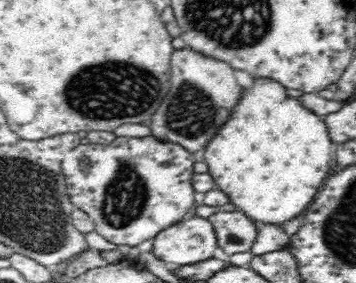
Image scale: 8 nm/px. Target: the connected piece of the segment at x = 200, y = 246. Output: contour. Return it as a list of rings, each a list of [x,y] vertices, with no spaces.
[[[190,214],[155,235],[152,253],[166,265],[188,266],[211,259],[216,247],[212,223]]]

